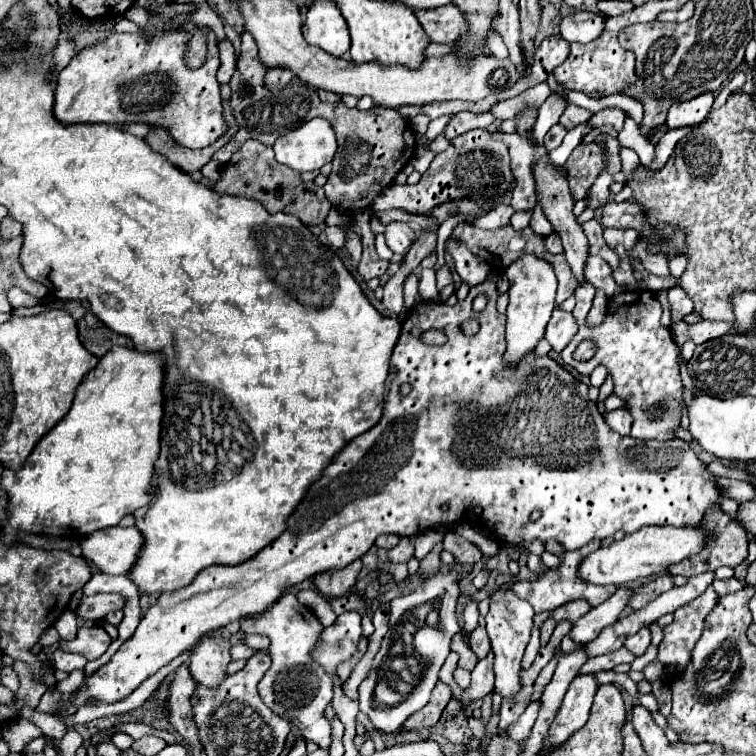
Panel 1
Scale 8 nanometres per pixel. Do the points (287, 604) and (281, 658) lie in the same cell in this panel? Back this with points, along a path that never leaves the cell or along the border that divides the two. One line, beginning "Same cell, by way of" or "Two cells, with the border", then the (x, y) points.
Same cell, by way of (280, 639)

